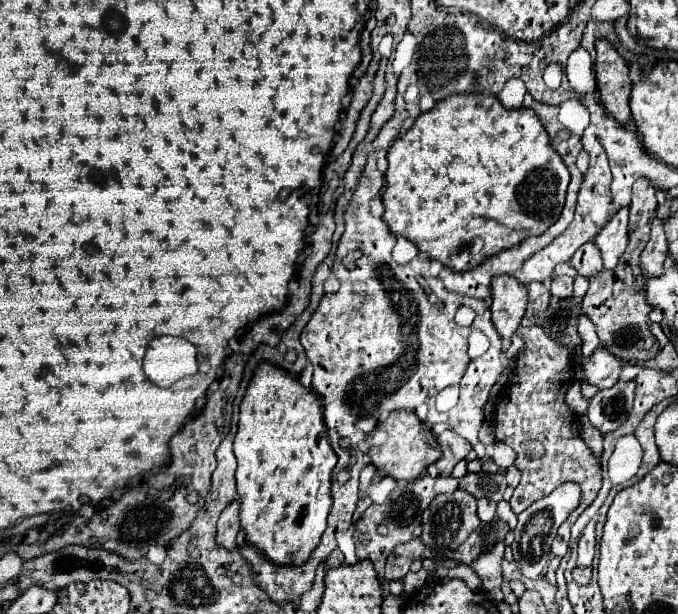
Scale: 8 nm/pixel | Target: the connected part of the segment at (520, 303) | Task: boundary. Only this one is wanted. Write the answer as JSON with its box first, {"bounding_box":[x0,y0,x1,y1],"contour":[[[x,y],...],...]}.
{"bounding_box":[492,277,528,339],"contour":[[[494,277],[492,281],[492,321],[500,337],[510,339],[518,329],[528,303],[528,291],[516,277]]]}

